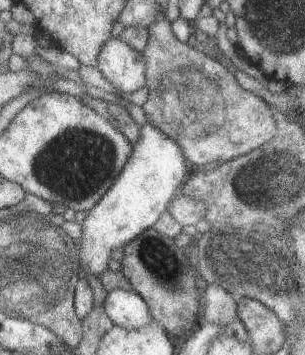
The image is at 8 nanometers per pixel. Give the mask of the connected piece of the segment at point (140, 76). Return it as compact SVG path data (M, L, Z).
M117 38L109 39L99 51L97 60L93 65L100 75L114 88L116 94L130 94L145 86L145 65L141 52L129 48Z

